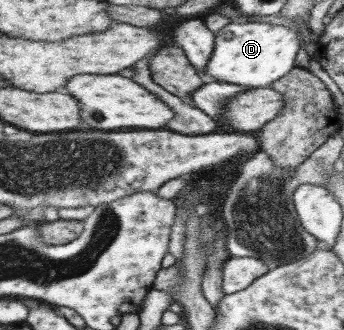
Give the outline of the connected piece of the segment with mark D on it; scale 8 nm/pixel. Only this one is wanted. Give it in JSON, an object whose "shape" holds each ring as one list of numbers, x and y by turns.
{"shape":[[229,22,214,32,213,51,205,63,206,77,212,81,237,84,247,89,267,88,293,68,299,51,297,31,265,22]]}

